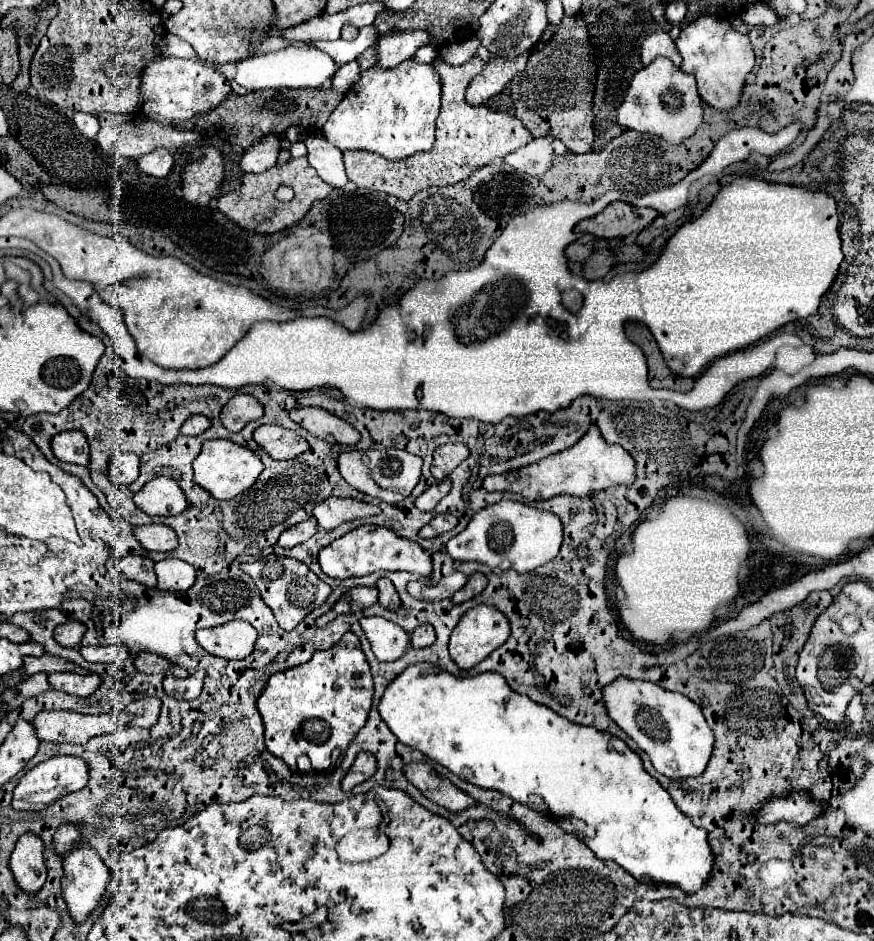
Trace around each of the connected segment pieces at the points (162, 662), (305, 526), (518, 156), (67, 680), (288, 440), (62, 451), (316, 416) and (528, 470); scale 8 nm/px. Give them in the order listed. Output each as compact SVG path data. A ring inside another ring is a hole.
M140 652L134 660L134 666L138 672L144 672L144 674L174 674L178 678L184 678L188 674L188 670L184 670L182 666L176 666L166 658L150 652Z
M310 516L304 522L300 522L300 524L288 528L288 530L284 530L282 536L278 538L278 544L282 548L294 548L294 546L306 542L310 536L314 536L316 528L318 528L318 522L314 520L314 516Z
M534 138L526 146L504 158L506 164L516 168L518 172L526 172L530 176L542 176L552 168L554 148L552 138Z
M60 672L60 674L50 674L48 676L50 684L54 690L62 690L66 694L76 694L76 696L90 696L98 690L100 686L100 676L98 674L74 674L74 672Z
M260 426L254 432L254 440L274 460L296 458L298 454L308 450L308 442L302 436L298 436L294 430L286 430L282 426Z
M68 430L68 432L56 434L52 438L52 452L62 462L82 464L82 466L88 466L88 462L90 462L88 442L80 430Z
M296 408L290 412L290 418L326 442L354 446L360 440L358 430L322 408Z
M596 424L586 432L584 438L580 438L574 446L552 454L536 464L530 464L526 468L520 468L518 472L508 474L496 474L484 478L484 488L488 492L502 490L502 492L516 492L522 494L528 500L546 500L558 494L570 494L570 496L590 496L598 490L606 490L616 484L632 484L636 478L634 460L632 456L618 444L608 446L602 438Z

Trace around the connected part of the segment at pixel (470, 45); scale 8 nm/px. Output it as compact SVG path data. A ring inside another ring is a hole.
M478 38L464 40L464 42L452 42L452 44L446 44L444 48L440 48L440 58L450 66L458 66L458 64L468 62L476 54L478 46L480 46Z

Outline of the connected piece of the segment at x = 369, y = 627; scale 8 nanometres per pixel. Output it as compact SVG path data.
M378 616L362 618L360 626L372 644L374 656L382 662L400 658L410 646L408 634L398 624L386 620L386 618L378 618Z

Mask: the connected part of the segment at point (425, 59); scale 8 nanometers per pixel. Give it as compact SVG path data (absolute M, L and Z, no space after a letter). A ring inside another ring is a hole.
M424 46L420 52L416 52L416 56L414 56L414 60L416 62L422 62L422 64L430 64L430 62L434 62L438 58L438 50L434 50L432 46Z

